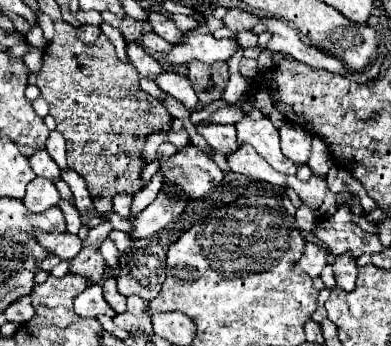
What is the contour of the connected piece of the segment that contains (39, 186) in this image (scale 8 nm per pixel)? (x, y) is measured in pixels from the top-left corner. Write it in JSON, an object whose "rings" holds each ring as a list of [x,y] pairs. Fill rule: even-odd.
{"rings":[[[36,178],[34,182],[28,184],[26,196],[24,196],[22,202],[24,202],[26,208],[32,210],[32,212],[44,212],[44,210],[52,208],[54,202],[56,202],[56,206],[58,206],[60,200],[62,200],[62,198],[60,198],[60,194],[58,194],[58,188],[54,188],[52,182],[42,180],[42,178]]]}

